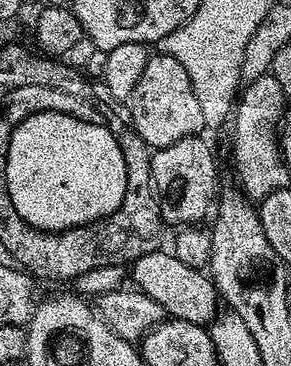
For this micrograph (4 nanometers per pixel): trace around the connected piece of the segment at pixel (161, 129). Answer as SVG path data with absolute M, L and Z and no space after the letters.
M160 51L147 59L147 67L143 67L143 75L139 83L135 83L135 91L131 91L127 108L133 128L153 151L179 143L179 139L196 137L206 128L203 110L199 107L199 99L191 87L186 69L171 59L171 55Z

